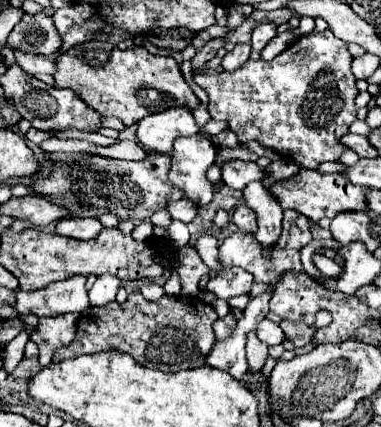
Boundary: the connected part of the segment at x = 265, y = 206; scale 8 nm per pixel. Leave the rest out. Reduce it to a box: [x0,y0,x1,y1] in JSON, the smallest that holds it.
[244,182,282,248]

